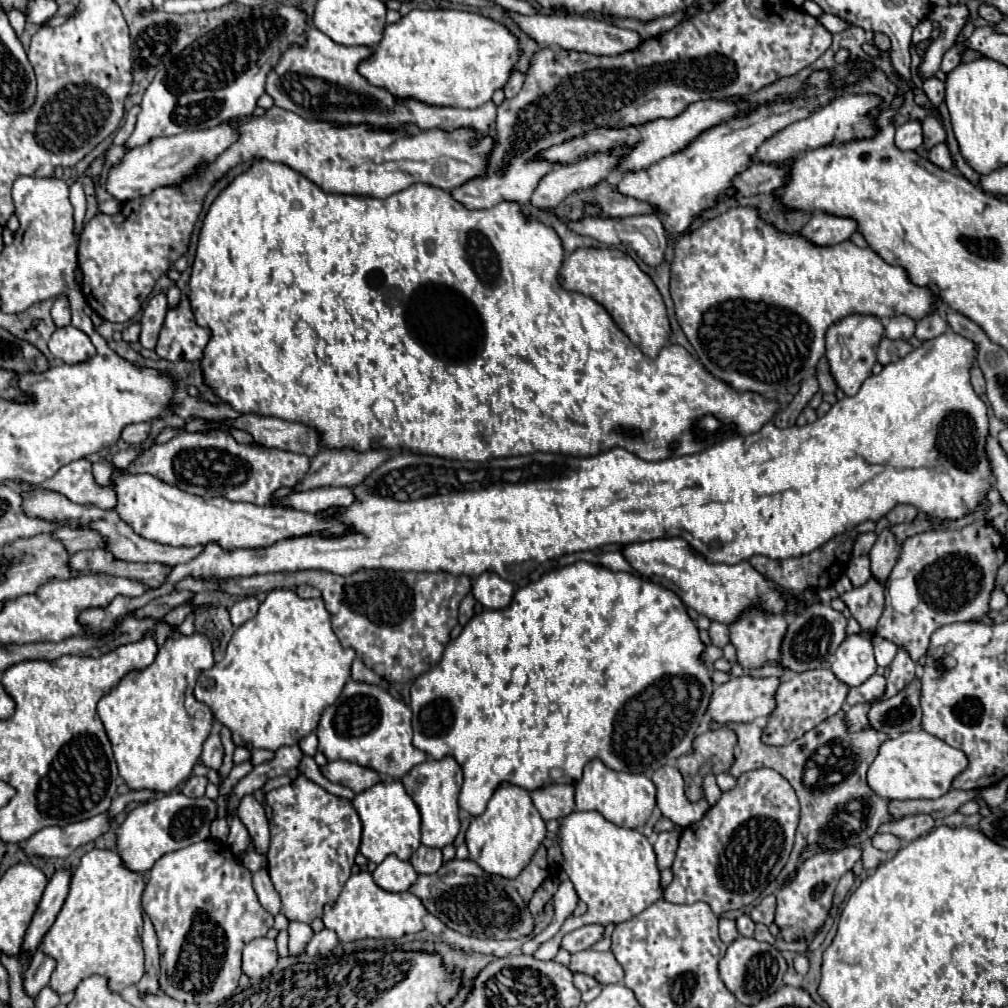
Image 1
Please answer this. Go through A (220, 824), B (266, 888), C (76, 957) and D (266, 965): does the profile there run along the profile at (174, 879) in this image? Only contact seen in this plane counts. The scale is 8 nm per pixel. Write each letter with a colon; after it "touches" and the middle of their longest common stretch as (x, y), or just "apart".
A: touches (217, 840)
B: touches (258, 897)
C: touches (142, 895)
D: touches (244, 947)

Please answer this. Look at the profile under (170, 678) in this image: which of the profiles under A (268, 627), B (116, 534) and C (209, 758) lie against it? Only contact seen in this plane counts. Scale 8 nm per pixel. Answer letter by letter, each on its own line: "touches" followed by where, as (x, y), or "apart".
A: touches (199, 700)
B: apart
C: touches (202, 747)

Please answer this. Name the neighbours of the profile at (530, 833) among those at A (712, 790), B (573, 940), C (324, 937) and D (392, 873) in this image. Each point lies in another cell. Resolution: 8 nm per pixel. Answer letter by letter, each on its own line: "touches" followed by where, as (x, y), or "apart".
A: apart
B: apart
C: apart
D: apart

